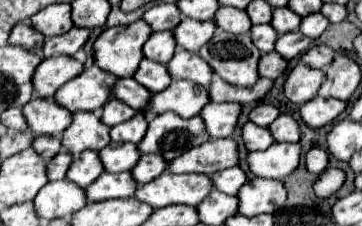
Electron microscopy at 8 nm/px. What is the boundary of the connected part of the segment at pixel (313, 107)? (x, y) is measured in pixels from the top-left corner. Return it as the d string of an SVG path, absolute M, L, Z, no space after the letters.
M312 98L306 104L300 106L300 116L306 126L310 128L322 128L324 124L330 124L346 110L346 102L336 98Z

